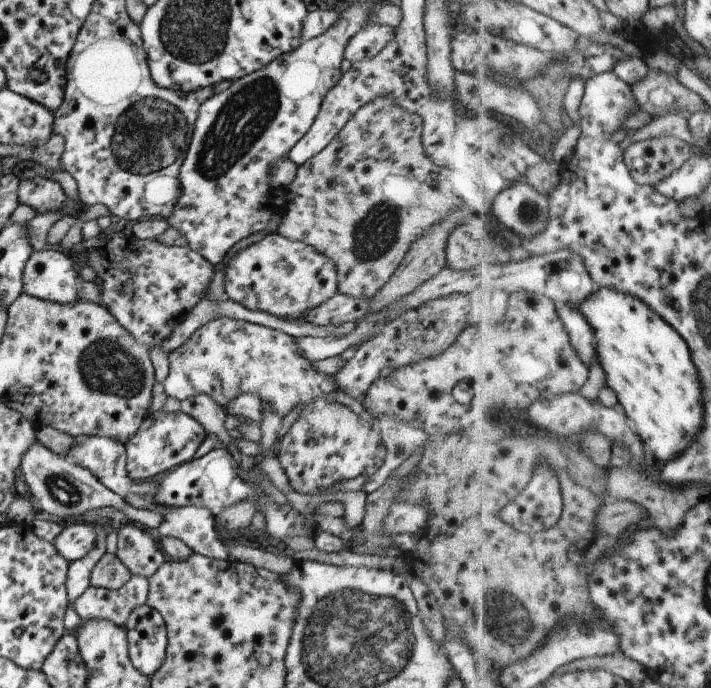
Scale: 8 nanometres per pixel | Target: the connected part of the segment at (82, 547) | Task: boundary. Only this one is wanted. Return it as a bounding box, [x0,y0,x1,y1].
[54,524,96,563]

